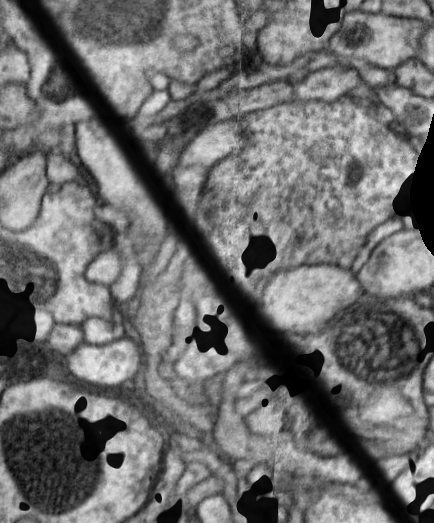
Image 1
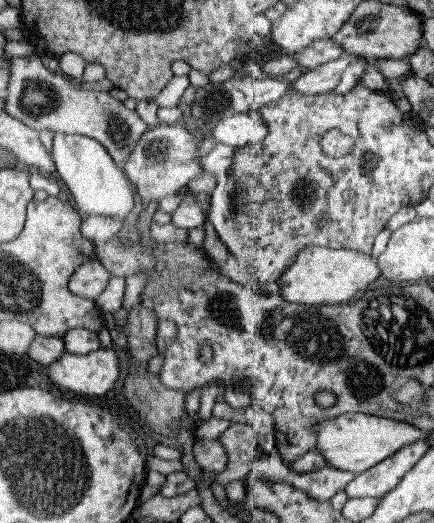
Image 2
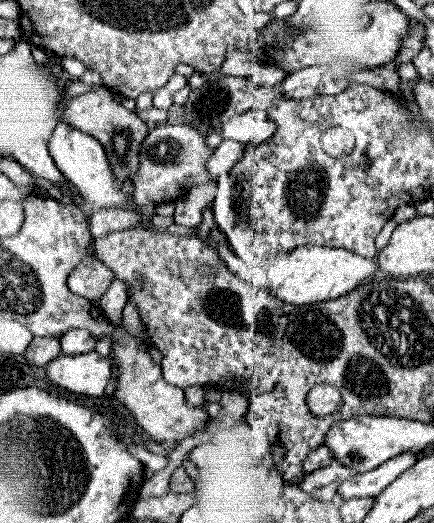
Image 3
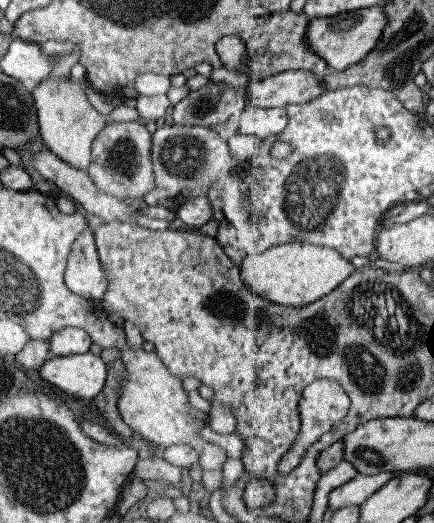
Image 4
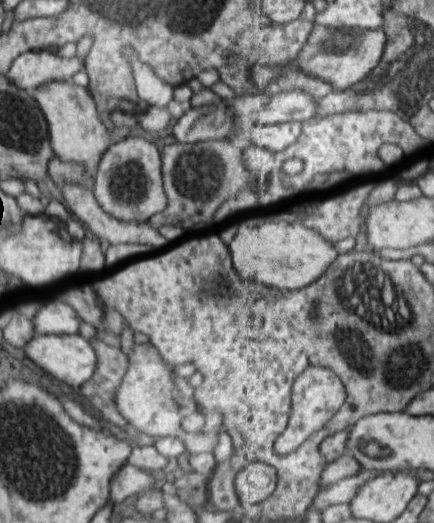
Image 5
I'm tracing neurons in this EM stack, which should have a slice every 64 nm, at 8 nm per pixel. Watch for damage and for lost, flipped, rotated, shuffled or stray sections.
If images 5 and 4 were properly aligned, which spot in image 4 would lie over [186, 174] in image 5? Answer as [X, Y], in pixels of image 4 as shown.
[179, 157]

